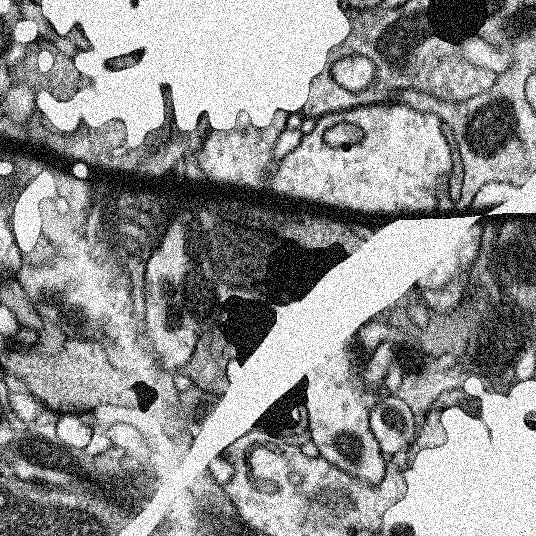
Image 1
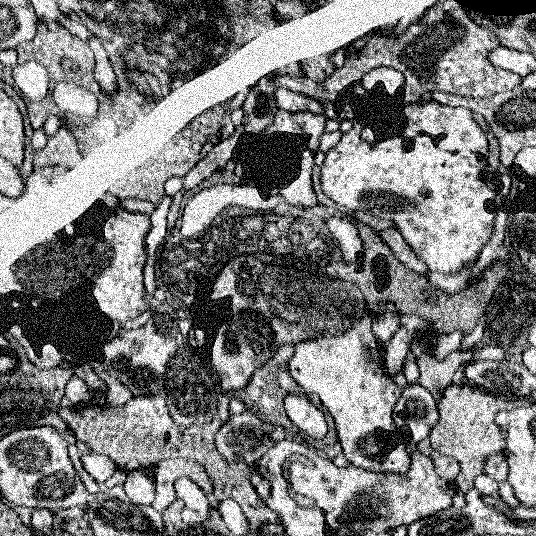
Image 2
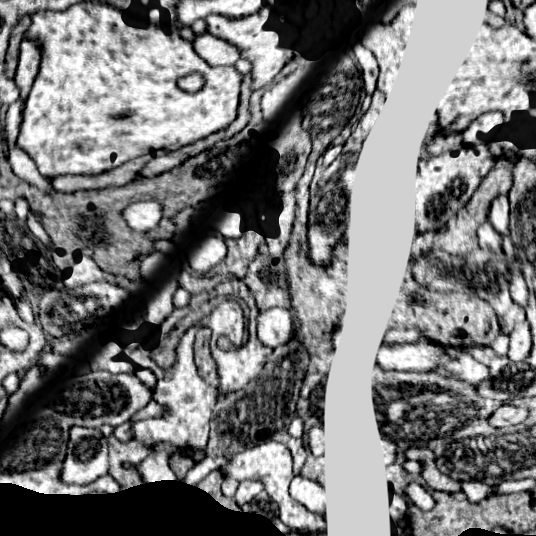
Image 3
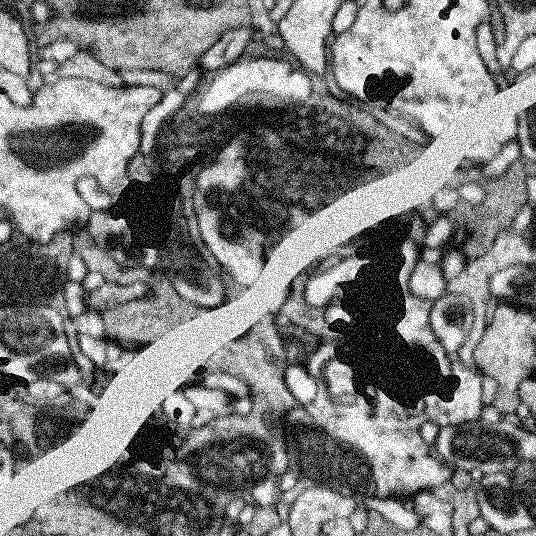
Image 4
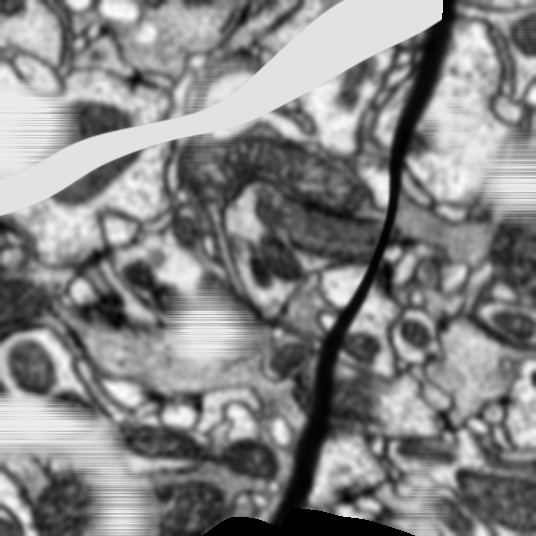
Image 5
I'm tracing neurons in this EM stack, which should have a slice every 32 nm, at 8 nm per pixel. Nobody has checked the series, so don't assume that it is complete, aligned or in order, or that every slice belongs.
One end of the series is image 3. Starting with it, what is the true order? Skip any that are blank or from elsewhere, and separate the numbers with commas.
3, 4, 1, 2, 5

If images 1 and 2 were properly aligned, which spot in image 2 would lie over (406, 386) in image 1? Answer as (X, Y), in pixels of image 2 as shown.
(422, 372)

